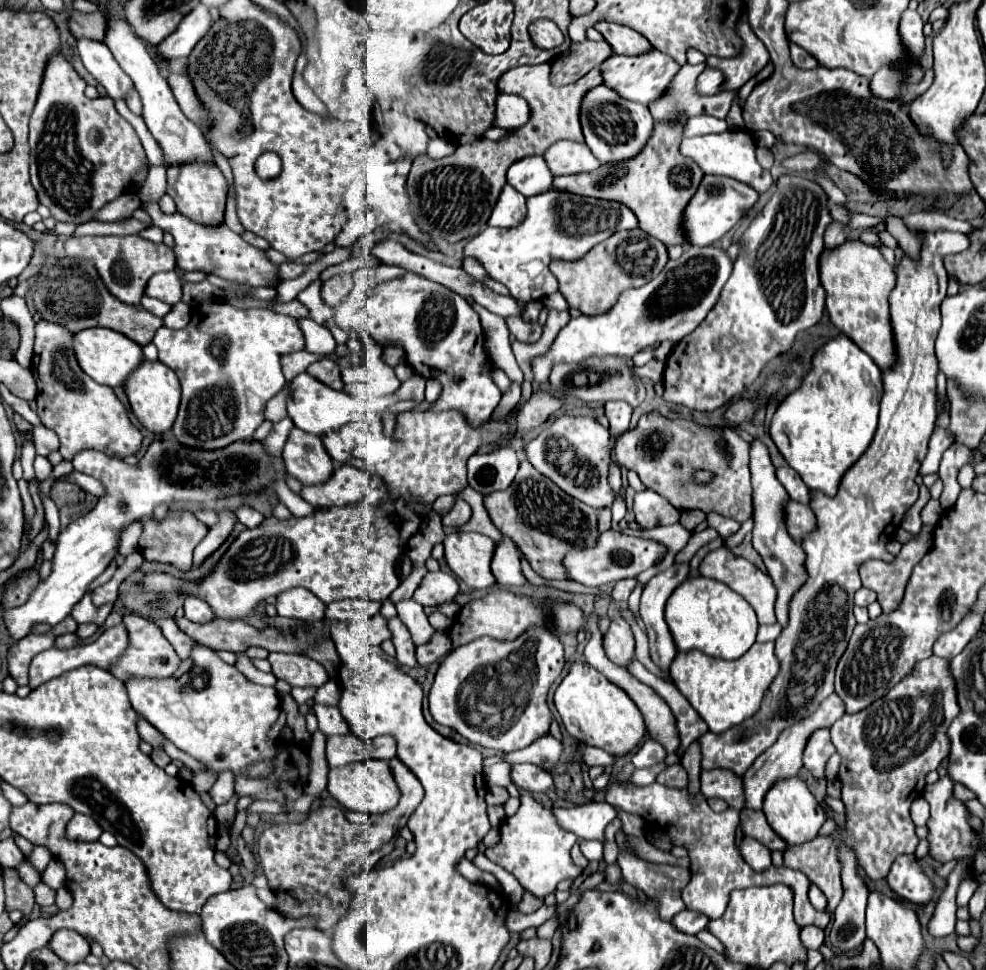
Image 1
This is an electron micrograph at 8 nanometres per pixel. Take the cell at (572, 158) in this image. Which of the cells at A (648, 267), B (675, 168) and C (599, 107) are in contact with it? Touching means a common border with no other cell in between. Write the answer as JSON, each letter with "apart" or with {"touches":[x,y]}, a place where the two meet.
{"A":"apart","B":{"touches":[577,172]},"C":{"touches":[592,152]}}

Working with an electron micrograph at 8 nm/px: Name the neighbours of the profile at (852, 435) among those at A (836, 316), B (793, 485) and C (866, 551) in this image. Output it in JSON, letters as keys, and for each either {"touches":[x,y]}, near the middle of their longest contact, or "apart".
{"A":{"touches":[861,349]},"B":{"touches":[799,476]},"C":{"touches":[866,447]}}

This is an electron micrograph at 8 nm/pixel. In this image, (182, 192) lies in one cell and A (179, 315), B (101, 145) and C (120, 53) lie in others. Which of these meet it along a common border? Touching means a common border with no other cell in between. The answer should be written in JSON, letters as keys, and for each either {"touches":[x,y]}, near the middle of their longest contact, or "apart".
{"A":"apart","B":"apart","C":{"touches":[191,163]}}

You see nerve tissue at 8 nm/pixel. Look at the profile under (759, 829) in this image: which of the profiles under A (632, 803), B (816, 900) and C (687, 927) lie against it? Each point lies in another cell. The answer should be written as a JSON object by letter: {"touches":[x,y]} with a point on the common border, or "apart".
{"A":{"touches":[739,817]},"B":"apart","C":"apart"}

